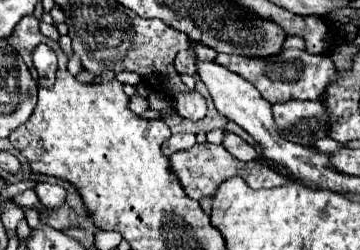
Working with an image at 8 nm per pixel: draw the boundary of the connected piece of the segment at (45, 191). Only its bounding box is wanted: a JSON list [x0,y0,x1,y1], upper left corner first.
[34,183,66,209]

